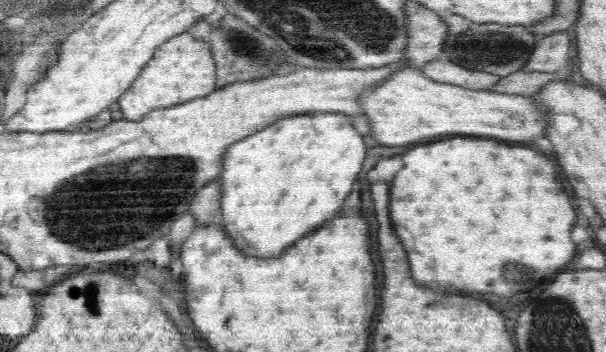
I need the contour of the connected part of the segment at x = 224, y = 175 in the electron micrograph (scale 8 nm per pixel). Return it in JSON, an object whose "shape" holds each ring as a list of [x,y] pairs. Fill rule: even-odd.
{"shape":[[[308,112],[277,119],[263,130],[250,134],[236,144],[230,145],[221,170],[221,213],[229,234],[241,238],[245,250],[257,250],[257,254],[273,254],[281,246],[289,246],[293,238],[301,238],[305,230],[333,218],[339,206],[343,206],[357,174],[365,160],[363,136],[351,124],[344,112]]]}

